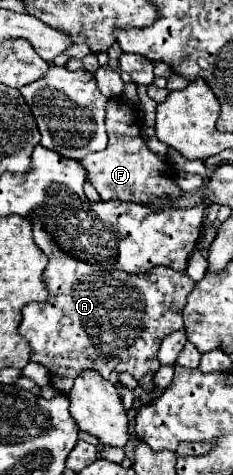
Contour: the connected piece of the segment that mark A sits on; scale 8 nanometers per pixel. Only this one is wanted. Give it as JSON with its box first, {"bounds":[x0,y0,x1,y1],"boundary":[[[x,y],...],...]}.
{"bounds":[18,218,194,394],"boundary":[[[32,218],[34,242],[48,256],[48,266],[44,270],[44,280],[48,284],[48,300],[44,304],[26,304],[22,308],[22,322],[18,334],[30,342],[30,360],[44,364],[50,370],[50,382],[62,394],[68,394],[74,378],[84,368],[98,370],[106,380],[116,384],[120,372],[130,372],[144,390],[152,390],[152,374],[160,368],[156,358],[160,342],[164,336],[184,327],[183,313],[188,294],[194,288],[194,280],[184,272],[158,266],[150,274],[128,274],[122,270],[94,270],[80,260],[66,256],[52,238],[44,232],[38,218]]]}

